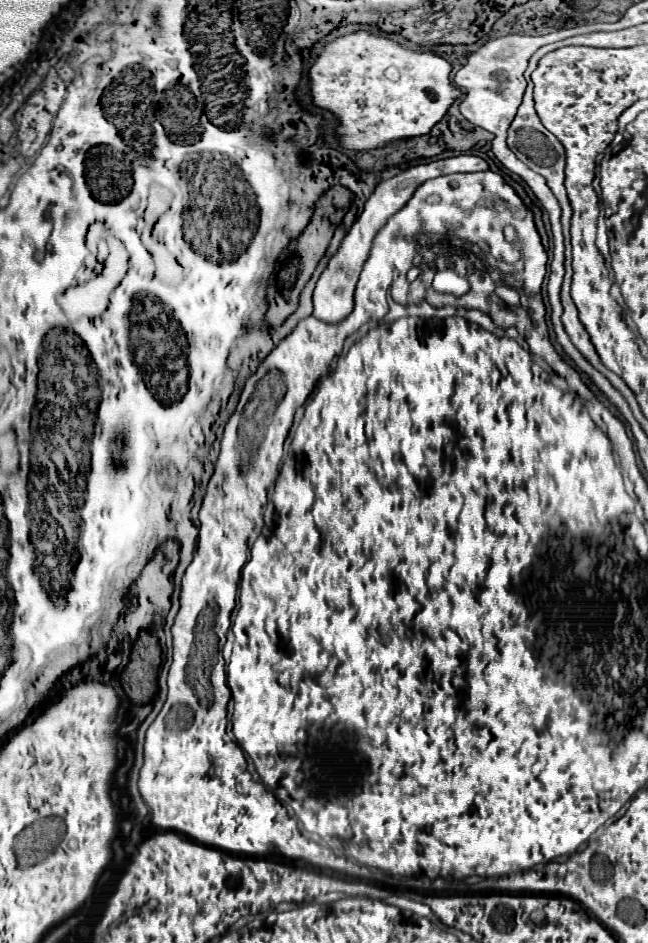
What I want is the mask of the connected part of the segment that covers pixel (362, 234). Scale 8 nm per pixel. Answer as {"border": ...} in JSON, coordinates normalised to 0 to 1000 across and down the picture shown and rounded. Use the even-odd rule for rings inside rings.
{"border":[[[708,163],[708,165],[696,165],[690,170],[674,170],[674,172],[662,172],[662,174],[650,174],[650,176],[637,176],[628,178],[625,182],[613,185],[603,191],[594,191],[588,195],[582,195],[579,204],[573,206],[573,210],[566,212],[557,229],[548,233],[548,238],[542,240],[539,248],[529,252],[523,267],[508,276],[508,282],[502,284],[502,288],[495,291],[486,310],[483,310],[483,335],[489,339],[508,341],[508,344],[520,344],[526,341],[532,335],[539,335],[539,331],[545,329],[545,310],[557,291],[557,284],[563,280],[563,276],[569,274],[569,265],[576,259],[579,248],[585,246],[585,242],[613,225],[619,223],[631,210],[637,208],[637,204],[665,189],[674,189],[681,185],[702,185],[702,182],[745,182],[752,180],[752,172],[739,165],[727,165],[727,163]]]}

